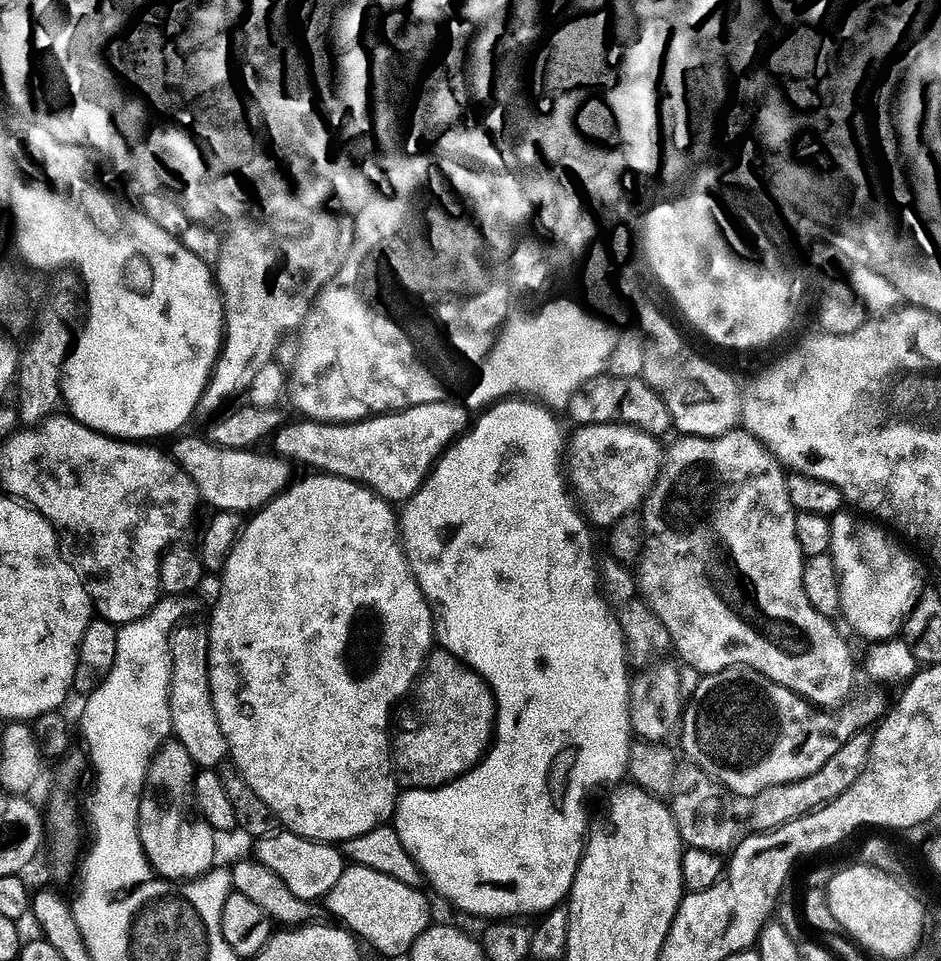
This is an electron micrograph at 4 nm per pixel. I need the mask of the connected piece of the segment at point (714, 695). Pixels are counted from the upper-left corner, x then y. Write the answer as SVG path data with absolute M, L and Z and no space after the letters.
M727 668L718 674L704 676L701 681L693 692L691 689L682 717L686 760L710 774L719 784L725 784L737 798L755 798L770 786L793 784L810 774L818 774L818 770L822 770L822 766L865 727L864 723L879 725L890 711L882 710L882 690L874 690L874 710L847 712L842 708L833 714L808 703L803 696L797 696L753 668Z

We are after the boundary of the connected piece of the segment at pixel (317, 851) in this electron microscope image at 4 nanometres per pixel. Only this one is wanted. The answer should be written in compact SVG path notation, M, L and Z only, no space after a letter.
M287 830L257 839L255 844L255 859L259 860L262 866L274 870L274 874L278 874L282 882L286 882L294 898L309 902L323 901L330 894L330 890L334 890L346 867L344 853L337 845L308 840L305 836L298 836Z

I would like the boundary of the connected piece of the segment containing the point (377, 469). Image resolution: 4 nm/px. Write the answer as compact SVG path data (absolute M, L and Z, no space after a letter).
M463 403L427 404L414 406L405 412L393 412L387 416L374 416L358 424L317 424L315 422L300 422L281 427L274 437L275 455L293 465L305 464L308 468L317 468L317 473L329 476L340 476L343 480L352 480L363 484L377 492L383 500L400 506L403 500L412 500L428 484L430 473L441 462L441 457L468 431L470 427L470 412Z

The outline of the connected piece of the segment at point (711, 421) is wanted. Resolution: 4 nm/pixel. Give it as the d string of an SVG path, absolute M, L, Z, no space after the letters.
M692 360L683 365L680 380L666 396L672 415L672 426L681 437L697 436L717 440L728 432L737 431L742 421L742 388L724 368L712 360Z

